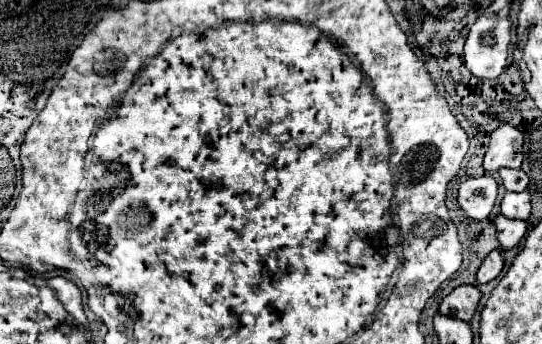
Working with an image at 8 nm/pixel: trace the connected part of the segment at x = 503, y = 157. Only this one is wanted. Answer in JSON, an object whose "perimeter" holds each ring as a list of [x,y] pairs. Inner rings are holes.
{"perimeter":[[[509,123],[495,129],[491,133],[491,143],[489,143],[489,149],[487,149],[485,161],[483,161],[485,171],[495,173],[495,171],[499,171],[503,167],[521,169],[523,141],[525,141],[523,131],[509,125]]]}

